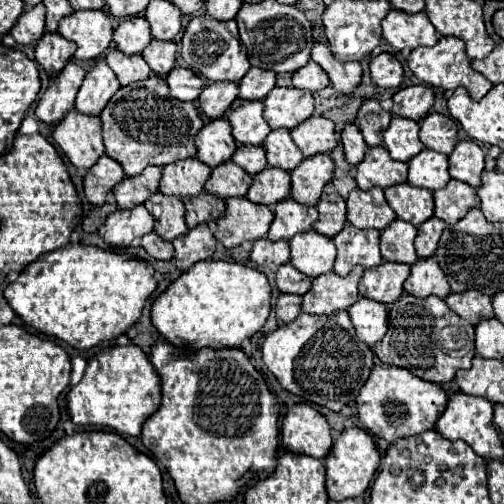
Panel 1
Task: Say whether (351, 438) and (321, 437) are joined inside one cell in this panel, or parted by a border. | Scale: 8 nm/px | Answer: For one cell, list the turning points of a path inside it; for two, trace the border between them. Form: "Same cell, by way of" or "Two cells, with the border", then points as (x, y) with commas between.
Two cells, with the border (323, 460), (331, 450), (334, 437)

